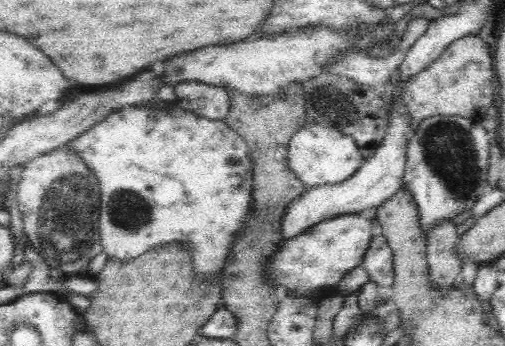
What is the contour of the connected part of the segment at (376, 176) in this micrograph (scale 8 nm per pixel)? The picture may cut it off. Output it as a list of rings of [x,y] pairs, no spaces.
[[[392,105],[390,123],[388,125],[383,143],[376,152],[363,162],[363,165],[349,178],[335,185],[314,187],[308,194],[301,194],[294,199],[284,213],[281,225],[281,233],[284,239],[303,233],[311,225],[325,221],[343,214],[364,213],[379,207],[389,199],[396,191],[401,189],[406,166],[405,133],[407,133],[408,117],[402,117],[402,113]]]

